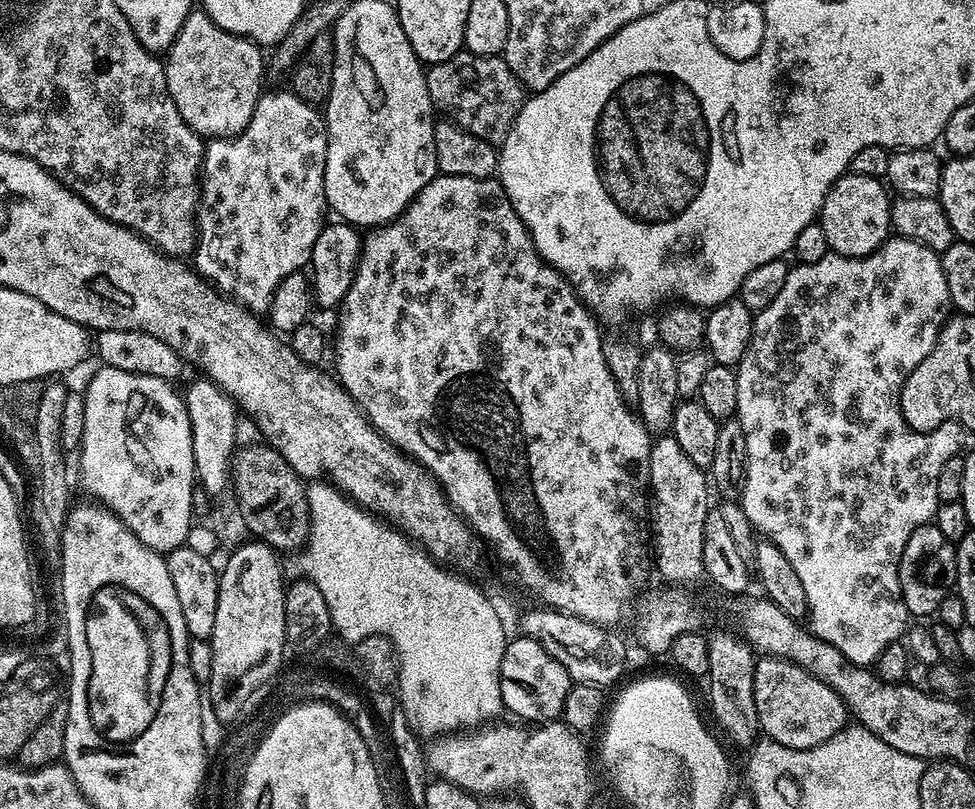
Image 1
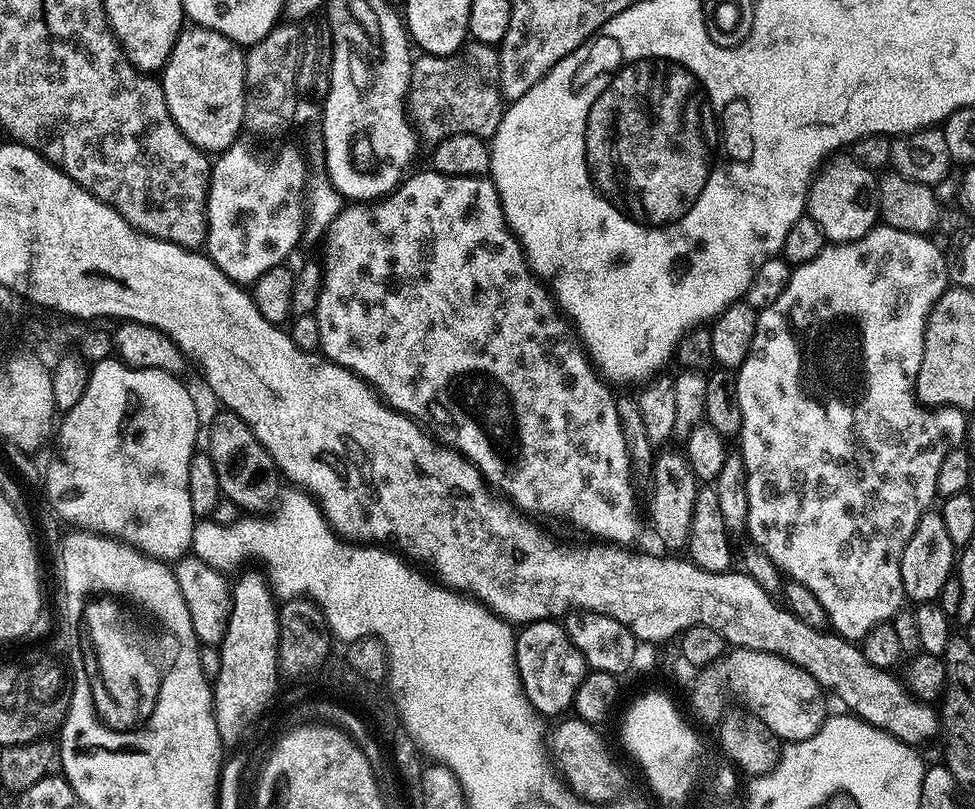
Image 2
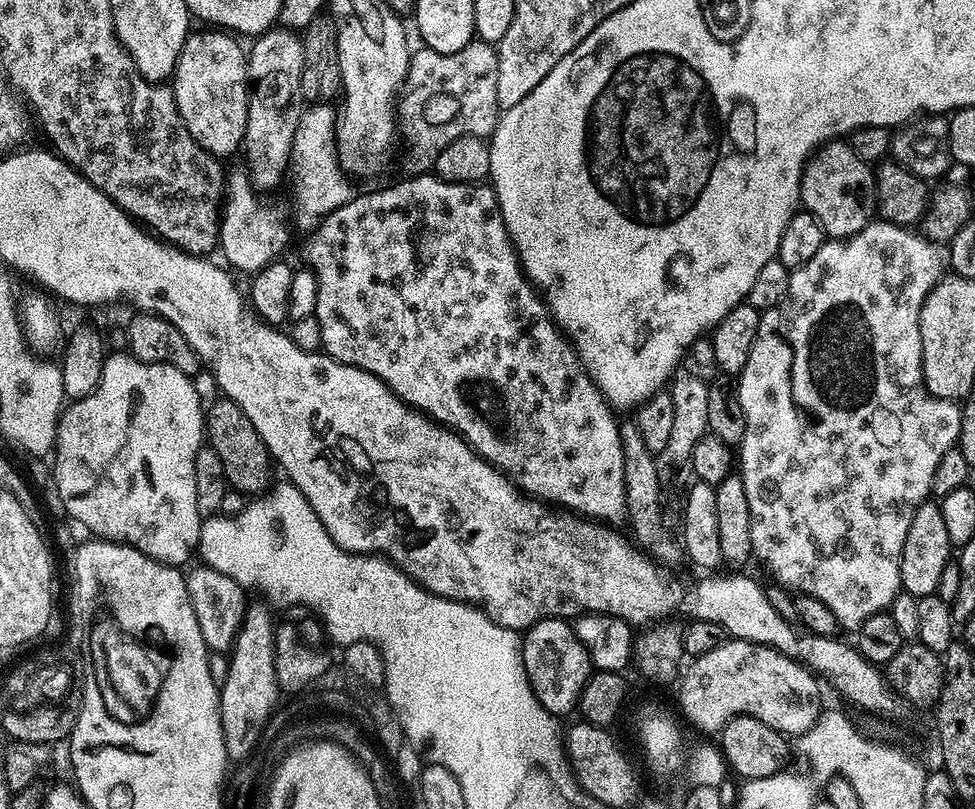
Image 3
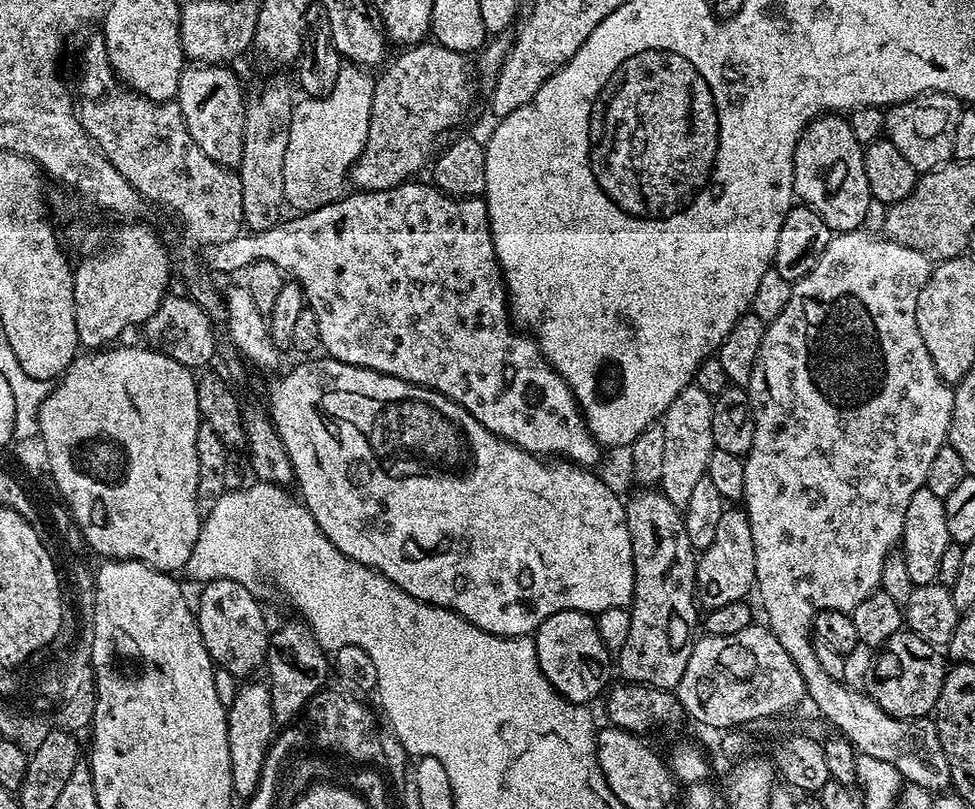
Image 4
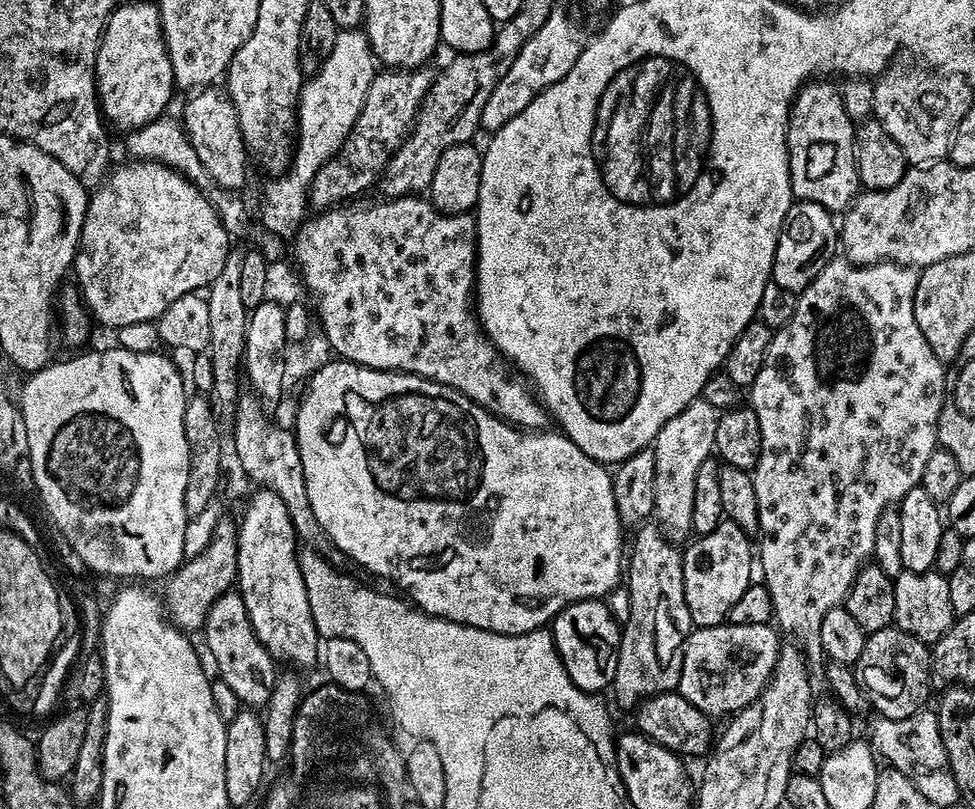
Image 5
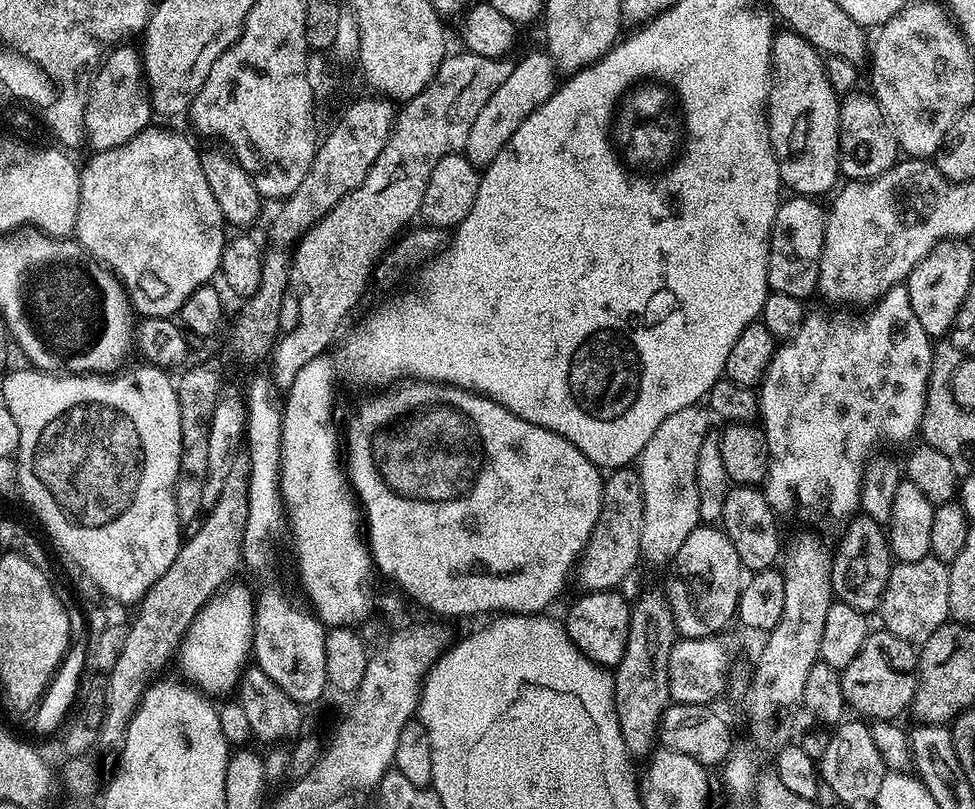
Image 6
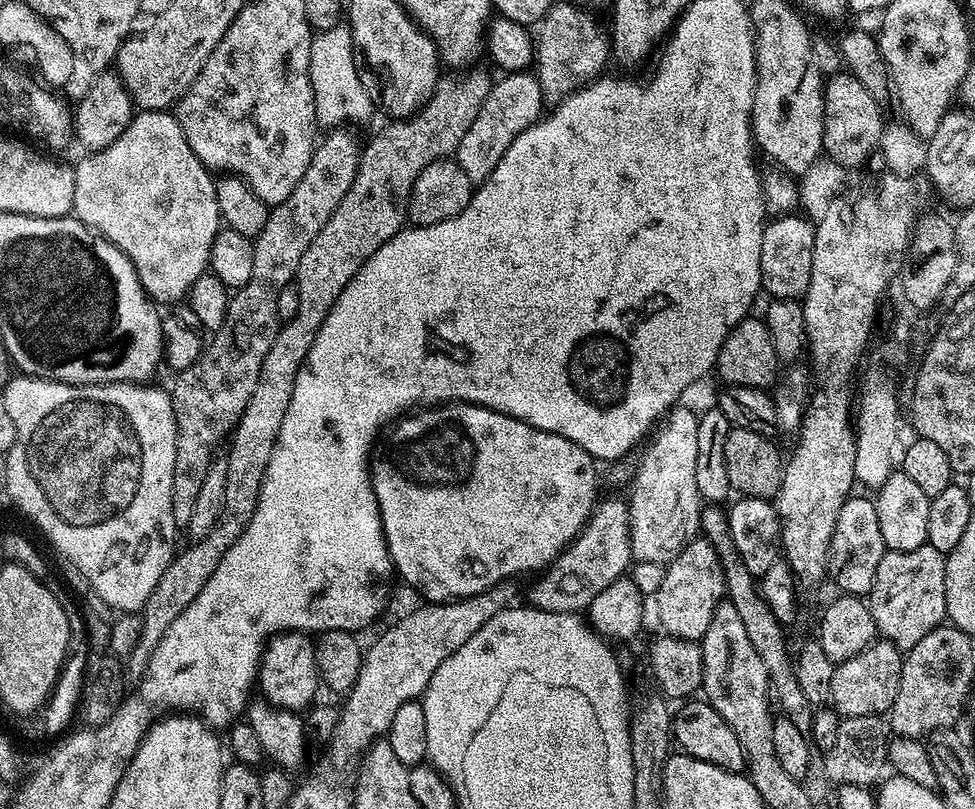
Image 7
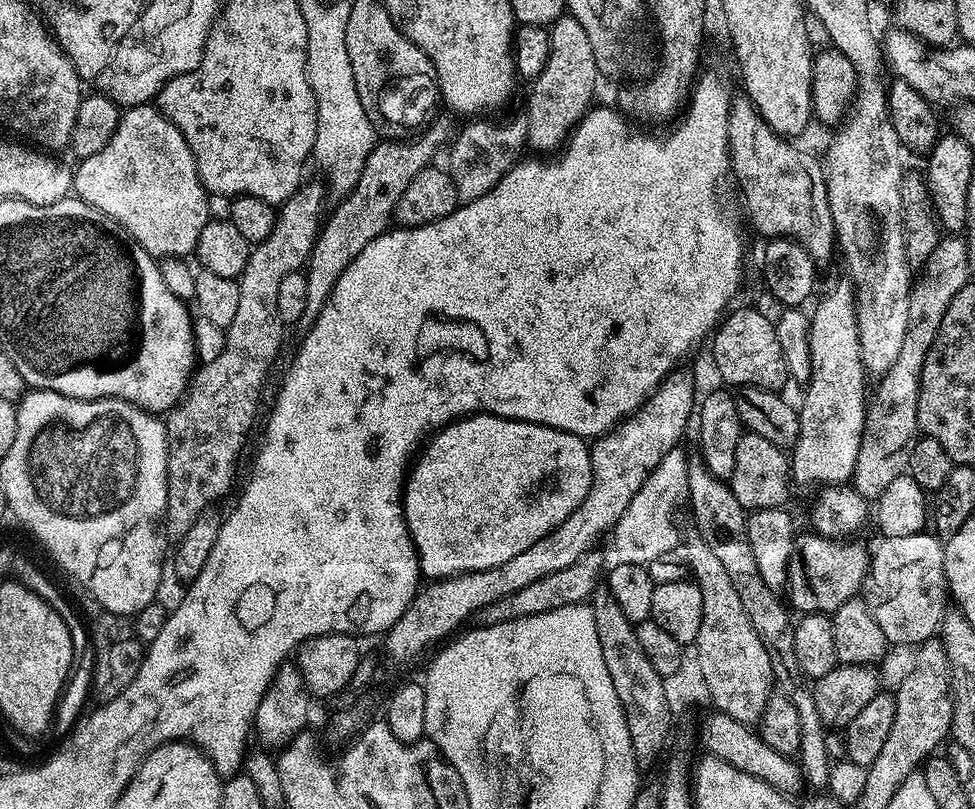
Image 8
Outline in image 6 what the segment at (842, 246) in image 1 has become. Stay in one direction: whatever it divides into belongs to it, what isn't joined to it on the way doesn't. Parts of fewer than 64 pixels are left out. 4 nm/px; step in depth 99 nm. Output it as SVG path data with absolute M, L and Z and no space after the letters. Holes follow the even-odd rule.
M784 30L773 43L772 71L772 89L768 95L768 129L776 161L780 163L783 187L792 188L788 190L797 196L823 197L823 192L831 193L841 179L842 100L830 86L825 57L797 32Z

